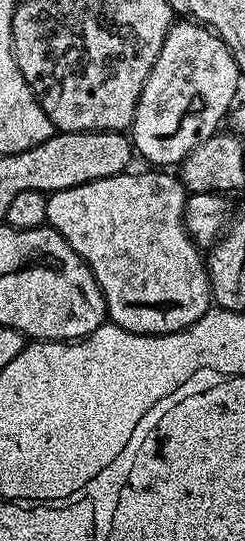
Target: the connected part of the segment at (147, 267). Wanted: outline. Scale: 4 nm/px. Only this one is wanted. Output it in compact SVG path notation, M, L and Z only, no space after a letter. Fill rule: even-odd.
M146 168L143 174L130 173L123 172L116 176L92 180L88 184L80 184L76 188L53 191L46 200L46 221L53 230L60 232L60 236L64 236L64 240L68 240L70 247L88 264L88 268L104 296L106 312L113 325L124 328L133 334L171 334L196 324L196 320L200 320L200 316L204 316L207 310L211 309L212 295L210 293L208 266L204 261L203 251L194 245L193 240L185 230L184 216L188 191L183 186L181 177L174 175L173 178L170 175L173 173L163 172L158 168Z

